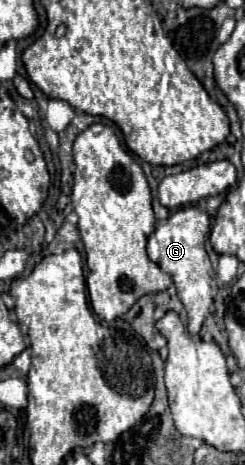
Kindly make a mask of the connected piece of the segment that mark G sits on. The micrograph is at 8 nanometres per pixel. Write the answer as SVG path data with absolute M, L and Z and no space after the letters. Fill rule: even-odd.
M184 206L176 210L164 224L158 224L150 234L146 250L150 260L154 260L164 272L172 276L178 298L188 312L188 332L198 334L204 318L210 314L217 285L212 279L213 267L204 250L206 238L210 234L210 216L198 206Z

